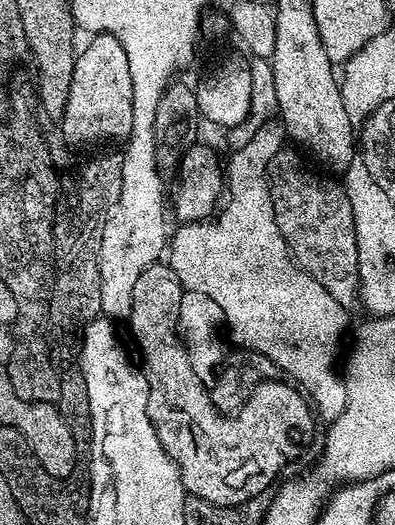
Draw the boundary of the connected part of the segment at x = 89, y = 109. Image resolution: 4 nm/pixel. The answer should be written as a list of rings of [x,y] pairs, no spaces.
[[[98,33],[88,38],[89,46],[76,54],[71,91],[65,114],[59,128],[61,137],[69,145],[97,145],[100,141],[124,142],[131,131],[131,63],[127,63],[127,51],[115,35]]]

